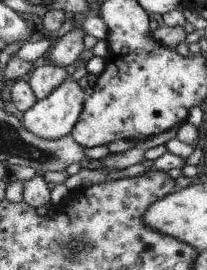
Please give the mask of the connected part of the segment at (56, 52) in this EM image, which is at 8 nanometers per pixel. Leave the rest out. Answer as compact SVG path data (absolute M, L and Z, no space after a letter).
M80 26L65 33L59 40L51 41L47 52L48 62L55 64L56 67L73 64L85 50L83 36L85 36L85 32L81 30Z

